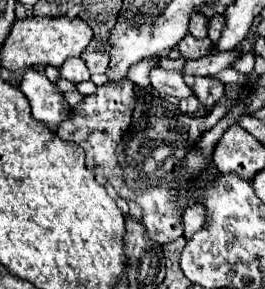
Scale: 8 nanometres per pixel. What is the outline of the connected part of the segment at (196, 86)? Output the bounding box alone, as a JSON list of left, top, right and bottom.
[184,76,224,110]

